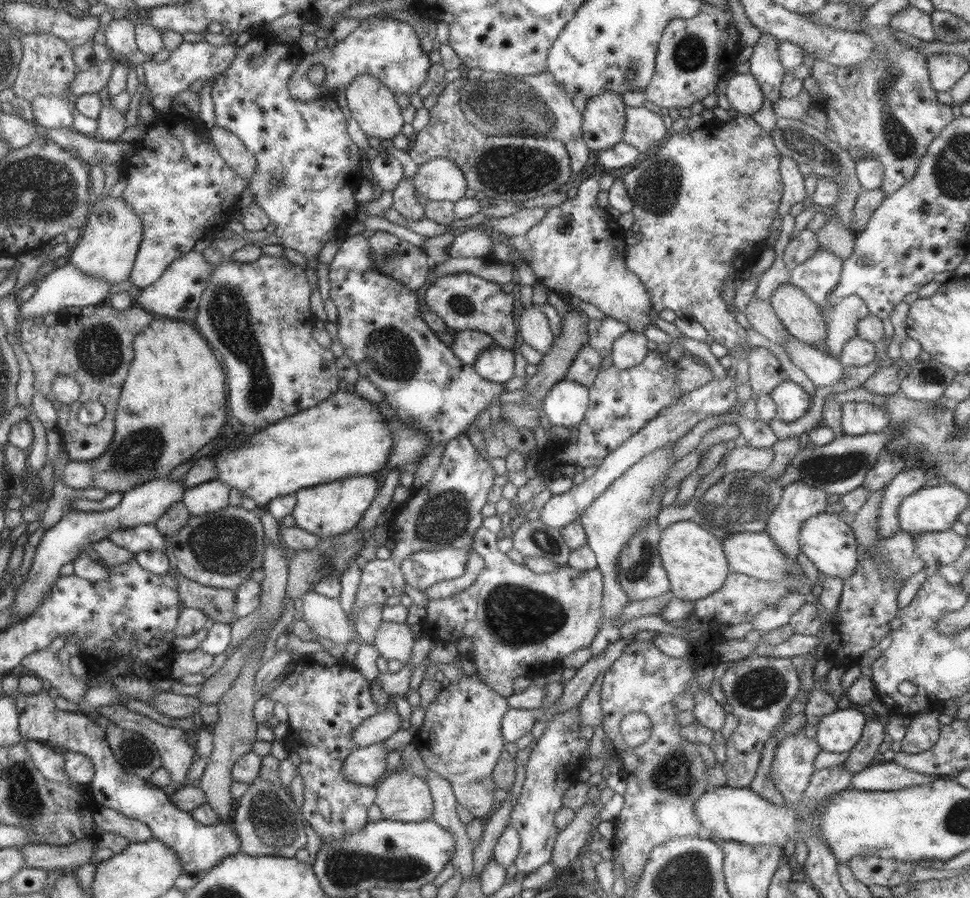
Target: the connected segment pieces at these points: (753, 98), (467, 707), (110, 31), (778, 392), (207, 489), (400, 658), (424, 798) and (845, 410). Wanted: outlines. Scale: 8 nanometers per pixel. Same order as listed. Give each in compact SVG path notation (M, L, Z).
M737 72L730 77L724 95L730 108L743 116L751 117L755 111L761 108L761 102L763 102L763 93L759 84L749 72Z
M461 677L454 684L449 683L447 687L435 695L435 698L425 708L422 724L415 731L412 738L418 748L419 756L423 759L425 768L435 771L449 781L453 796L457 803L465 807L472 817L486 819L492 813L493 790L496 786L491 778L491 772L499 754L504 749L503 737L501 736L501 718L507 710L505 697L495 693L489 685L482 681Z
M126 16L119 19L111 19L104 29L104 42L114 58L127 56L137 52L134 32L136 24L133 17Z
M789 380L781 382L769 394L776 407L775 418L783 422L793 422L801 418L811 406L811 396L801 386Z
M216 479L183 491L181 504L191 516L215 512L229 505L229 486Z
M381 621L373 637L373 645L382 658L397 660L402 665L409 662L413 641L412 631L405 622Z
M405 770L387 772L375 784L375 790L374 804L381 809L384 820L420 822L433 815L427 783Z
M847 402L841 405L843 434L859 436L882 431L889 424L887 412L867 402Z

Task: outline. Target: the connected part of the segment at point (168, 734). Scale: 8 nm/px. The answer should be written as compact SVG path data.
M119 703L99 706L94 714L104 716L108 722L119 725L121 729L135 731L143 735L146 739L149 739L157 747L157 752L161 758L161 767L167 769L169 776L171 776L171 785L178 789L185 782L187 770L191 766L191 760L193 760L193 752L195 752L194 747L190 746L187 741L187 732L181 728L163 726L147 716L127 710L126 706Z

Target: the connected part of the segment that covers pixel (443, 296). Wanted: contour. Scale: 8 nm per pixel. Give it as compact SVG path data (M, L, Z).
M468 272L449 273L433 279L425 287L423 298L427 308L455 331L483 332L491 336L499 347L507 349L516 348L519 343L518 330L513 322L513 314L518 303L516 294L501 291L501 287L495 282L489 282Z

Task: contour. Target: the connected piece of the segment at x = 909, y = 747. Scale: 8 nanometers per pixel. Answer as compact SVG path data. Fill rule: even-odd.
M928 710L910 715L905 735L900 740L900 751L915 755L931 748L938 739L941 727L937 721L937 716L939 716L939 712Z

